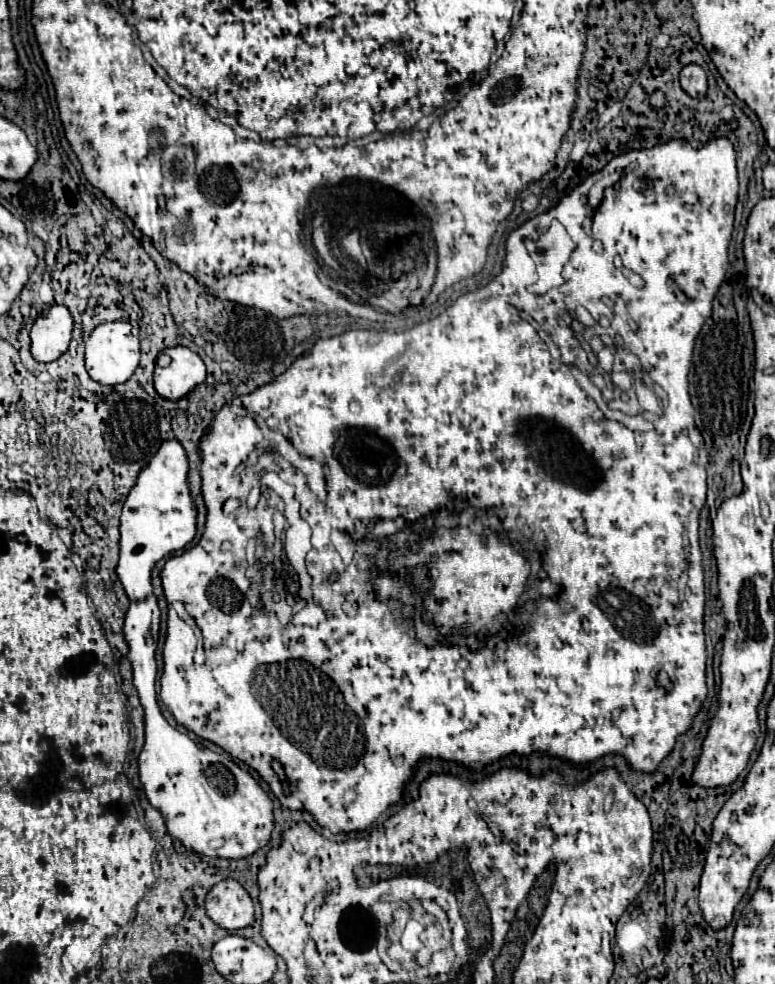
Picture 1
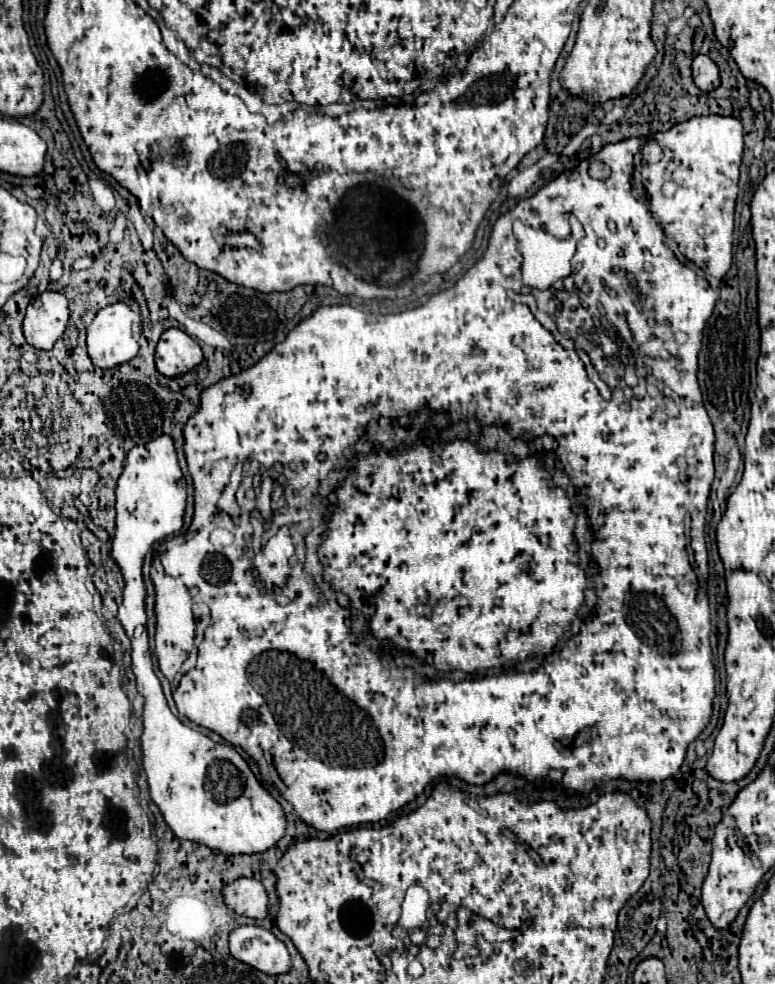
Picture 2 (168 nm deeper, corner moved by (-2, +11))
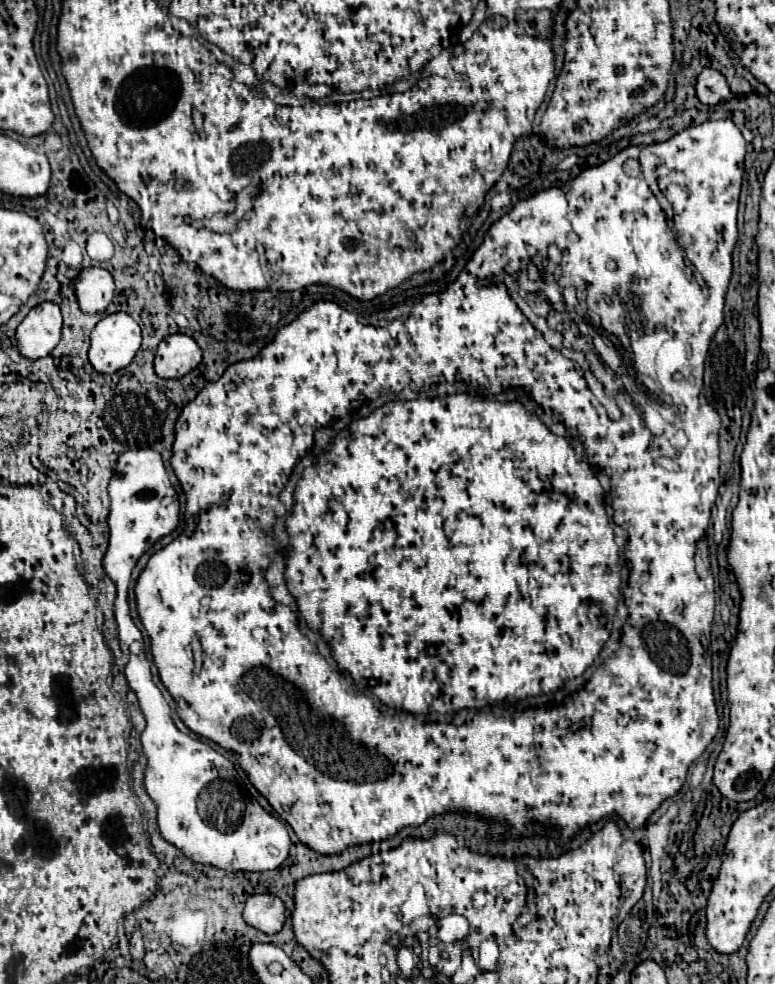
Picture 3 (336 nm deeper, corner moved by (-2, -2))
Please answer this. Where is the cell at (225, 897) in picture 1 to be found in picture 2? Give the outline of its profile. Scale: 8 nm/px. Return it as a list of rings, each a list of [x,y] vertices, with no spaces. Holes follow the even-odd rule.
[[[239,878],[223,888],[225,904],[235,914],[249,918],[265,918],[269,912],[269,898],[263,884],[255,878]]]

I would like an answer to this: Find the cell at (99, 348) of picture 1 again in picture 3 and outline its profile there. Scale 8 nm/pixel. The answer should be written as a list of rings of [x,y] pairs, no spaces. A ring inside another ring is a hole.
[[[127,313],[105,315],[91,331],[89,361],[95,371],[107,375],[131,365],[141,347],[141,329]]]

